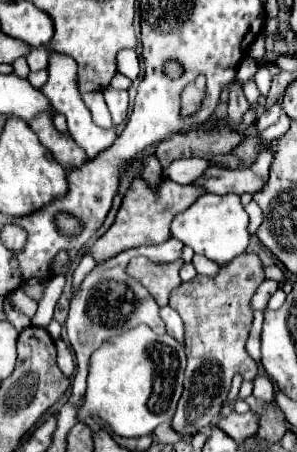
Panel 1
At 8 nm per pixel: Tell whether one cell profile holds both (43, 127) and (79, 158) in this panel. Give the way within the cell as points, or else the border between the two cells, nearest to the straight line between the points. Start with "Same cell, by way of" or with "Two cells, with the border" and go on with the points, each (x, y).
Same cell, by way of (73, 157)

